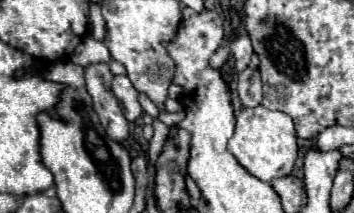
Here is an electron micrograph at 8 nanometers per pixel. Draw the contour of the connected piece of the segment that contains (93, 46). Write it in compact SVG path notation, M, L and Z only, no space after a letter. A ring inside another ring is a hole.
M86 36L74 50L74 54L70 56L70 60L78 66L88 66L88 64L96 64L96 62L110 62L110 52L108 48L94 40L92 36Z

